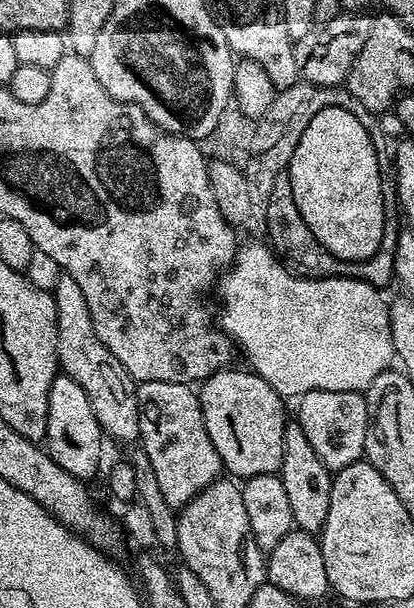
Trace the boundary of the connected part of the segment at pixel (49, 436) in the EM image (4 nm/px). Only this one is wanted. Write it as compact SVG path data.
M64 373L53 379L49 390L47 405L47 429L43 446L49 456L67 473L77 479L89 481L89 478L101 467L101 439L103 432L99 421L95 421L95 409L91 409L91 401L87 401L87 393Z

